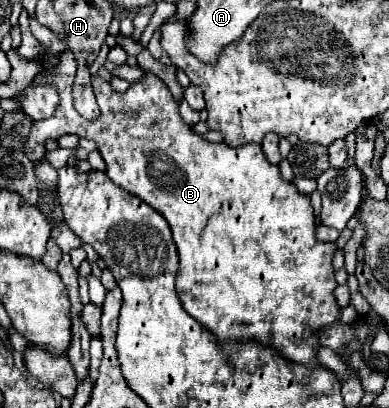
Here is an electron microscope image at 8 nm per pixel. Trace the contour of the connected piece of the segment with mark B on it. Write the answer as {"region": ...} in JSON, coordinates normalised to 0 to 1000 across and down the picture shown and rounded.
{"region":[[[167,120],[162,130],[152,135],[152,159],[131,174],[111,174],[90,189],[90,203],[136,203],[147,218],[152,218],[152,233],[157,233],[157,257],[147,262],[141,282],[116,292],[116,297],[90,297],[85,316],[80,316],[80,331],[64,350],[64,375],[69,385],[90,400],[100,395],[111,380],[116,380],[116,346],[121,341],[152,341],[157,331],[172,331],[172,326],[193,326],[203,336],[224,336],[224,341],[239,341],[249,350],[249,365],[260,375],[260,385],[270,390],[275,400],[275,429],[280,439],[316,458],[321,468],[352,478],[357,488],[368,488],[373,498],[383,498],[398,517],[409,517],[434,556],[440,556],[440,571],[445,571],[445,591],[455,600],[455,615],[460,615],[460,669],[455,669],[455,689],[450,689],[450,708],[455,708],[455,723],[470,743],[470,757],[496,777],[506,782],[532,811],[542,811],[563,836],[656,836],[676,850],[697,850],[707,855],[712,865],[728,865],[748,890],[769,890],[769,895],[799,895],[799,900],[820,900],[820,885],[815,885],[815,865],[825,855],[825,841],[820,841],[820,826],[825,826],[825,806],[830,801],[846,801],[856,792],[871,787],[871,767],[877,767],[877,752],[856,723],[861,703],[866,703],[866,689],[861,689],[861,674],[856,674],[856,625],[866,620],[866,600],[861,596],[820,596],[815,581],[810,581],[810,527],[805,527],[805,507],[794,498],[794,483],[774,478],[753,449],[733,444],[717,424],[717,409],[712,404],[692,404],[692,395],[681,390],[681,375],[671,365],[666,350],[640,350],[640,355],[620,355],[620,360],[589,360],[578,350],[537,350],[527,346],[517,331],[501,331],[491,321],[491,311],[481,301],[470,301],[465,282],[460,282],[460,252],[440,238],[440,223],[434,213],[424,208],[419,194],[409,194],[404,184],[393,184],[388,174],[373,174],[368,194],[357,194],[352,203],[337,203],[332,218],[321,228],[296,228],[275,199],[265,199],[260,189],[239,189],[239,223],[249,233],[249,252],[254,252],[254,267],[260,267],[260,282],[244,292],[244,297],[229,297],[219,287],[208,287],[193,262],[188,262],[188,238],[183,238],[183,213],[188,213],[188,189],[195,181],[195,150],[188,145],[188,130],[183,120]]]}

